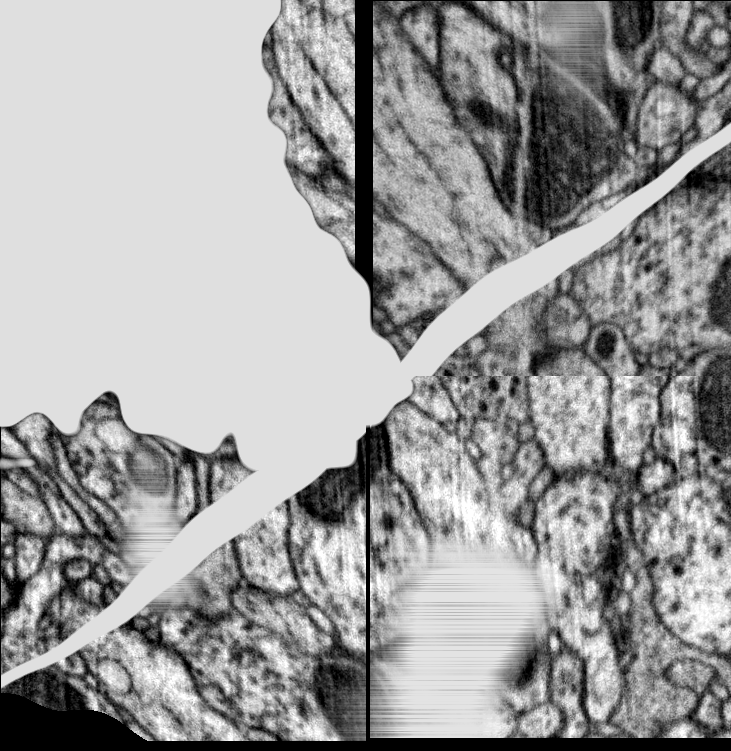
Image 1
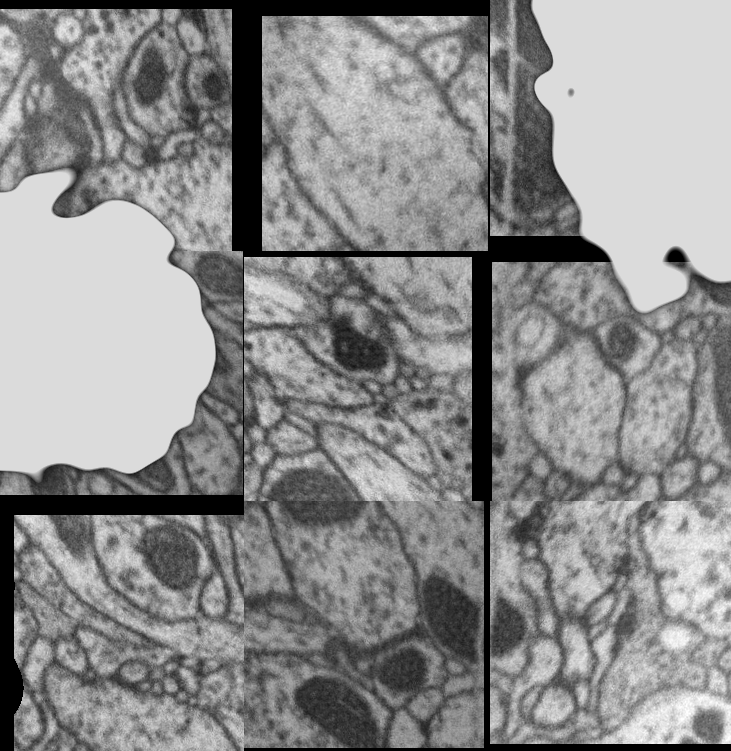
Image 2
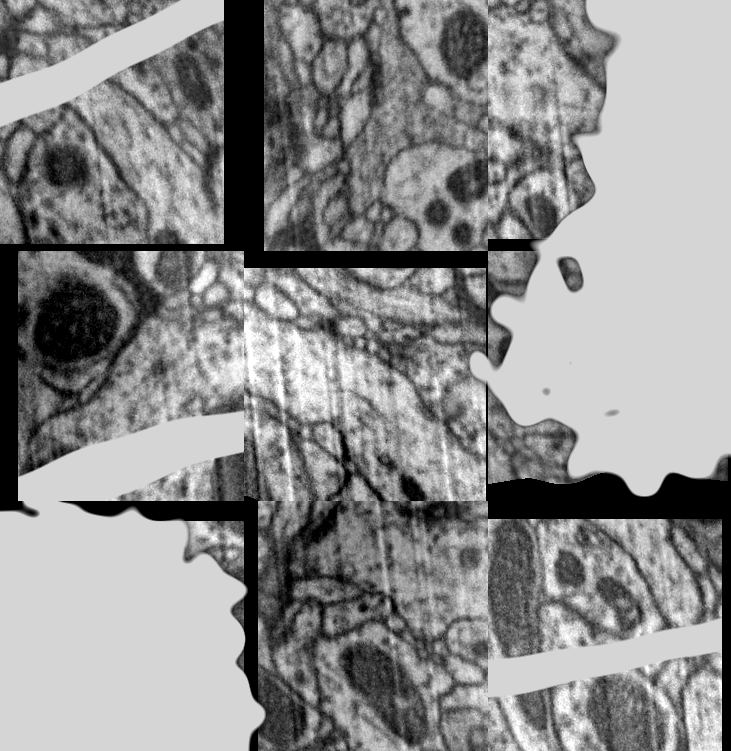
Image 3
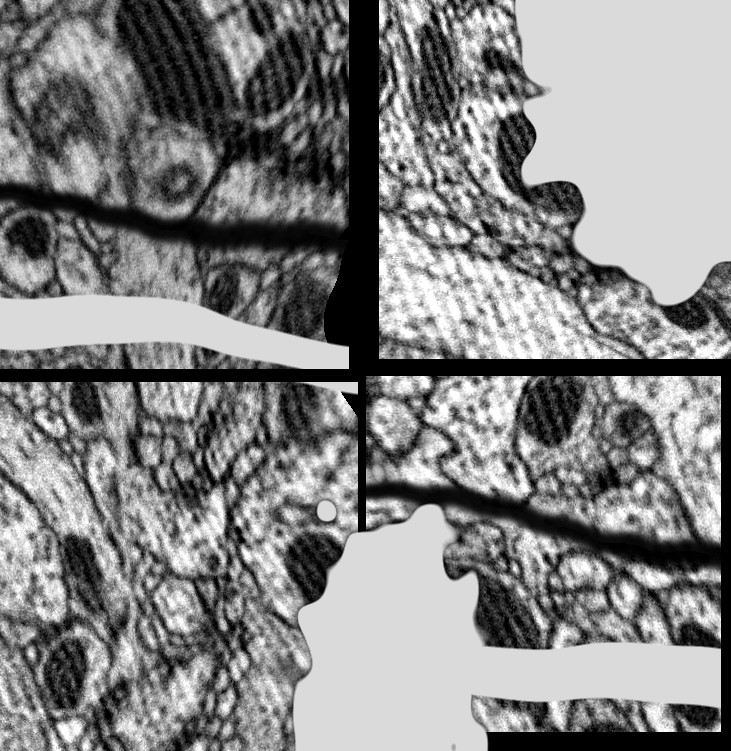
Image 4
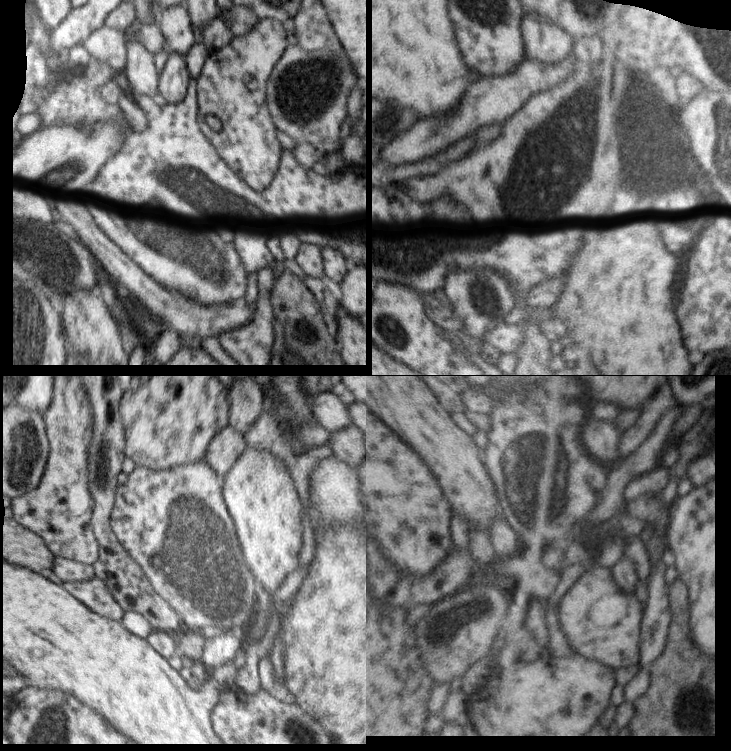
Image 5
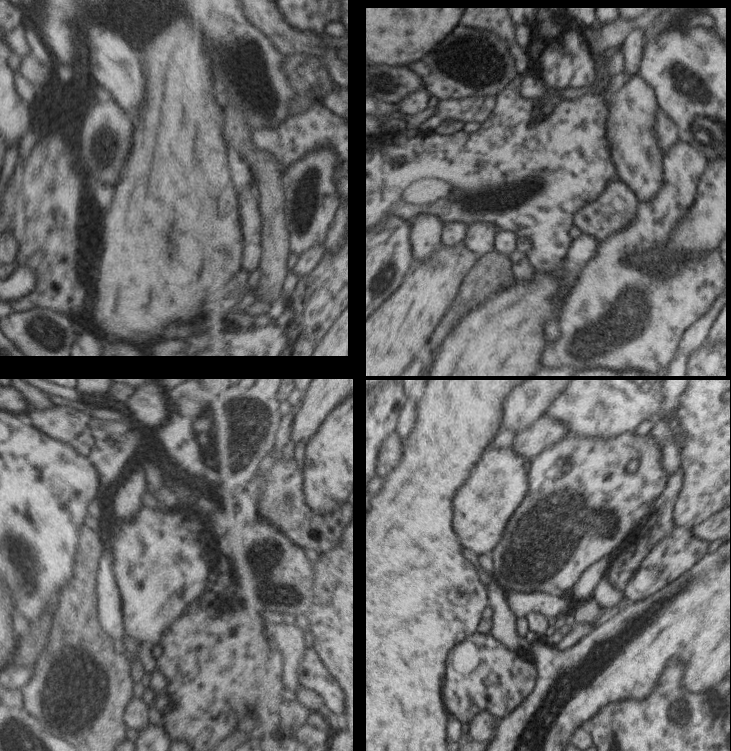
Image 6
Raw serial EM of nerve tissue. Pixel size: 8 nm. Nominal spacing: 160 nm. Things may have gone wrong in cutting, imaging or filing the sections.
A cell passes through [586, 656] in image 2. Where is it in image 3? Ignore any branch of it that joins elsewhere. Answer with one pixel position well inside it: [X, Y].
[331, 66]

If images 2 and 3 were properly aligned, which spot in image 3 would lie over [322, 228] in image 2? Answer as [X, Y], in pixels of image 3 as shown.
[561, 74]

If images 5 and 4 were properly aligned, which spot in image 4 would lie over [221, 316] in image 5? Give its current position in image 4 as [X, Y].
[521, 723]

